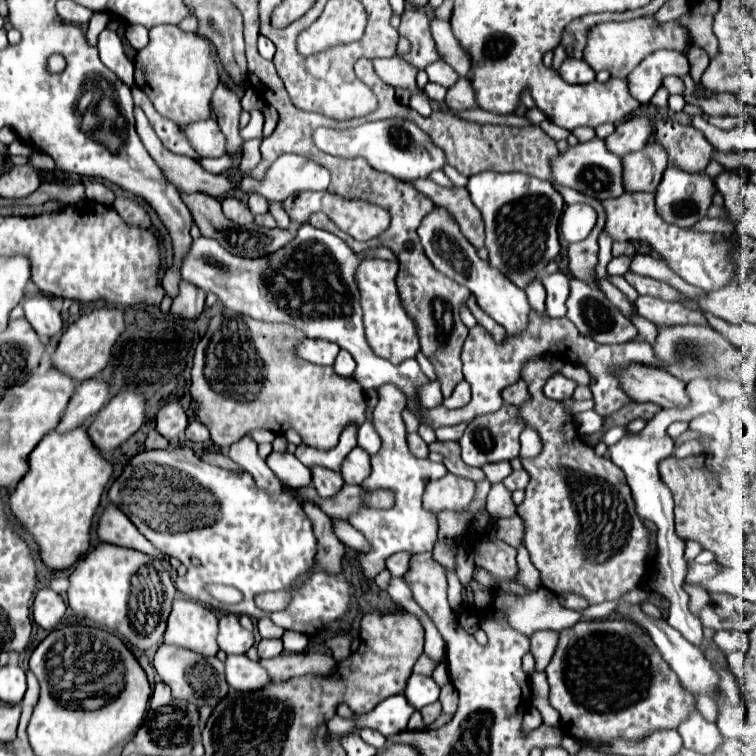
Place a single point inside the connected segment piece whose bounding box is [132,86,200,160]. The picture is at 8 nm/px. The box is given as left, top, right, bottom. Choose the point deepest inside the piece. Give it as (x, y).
(170, 134)

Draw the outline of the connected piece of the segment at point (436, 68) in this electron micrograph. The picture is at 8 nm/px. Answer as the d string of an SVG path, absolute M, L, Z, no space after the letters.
M438 60L438 62L430 64L430 66L426 68L426 72L428 72L430 82L436 82L436 84L440 84L440 86L444 86L444 88L450 88L450 86L456 84L456 80L458 80L458 74L456 74L444 60Z

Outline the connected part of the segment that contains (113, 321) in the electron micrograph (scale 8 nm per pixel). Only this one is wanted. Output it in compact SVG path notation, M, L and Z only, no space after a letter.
M100 308L100 310L92 310L90 314L80 316L80 320L70 324L68 330L62 334L60 344L56 352L52 354L52 368L60 368L60 372L64 372L66 376L72 376L76 382L90 380L108 364L110 350L122 330L124 330L122 310Z

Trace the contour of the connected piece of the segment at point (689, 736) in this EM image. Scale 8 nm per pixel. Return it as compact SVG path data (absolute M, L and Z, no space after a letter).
M694 712L678 726L678 734L684 740L684 748L700 754L712 754L712 734L720 734L720 730L716 724L706 722L700 712Z

